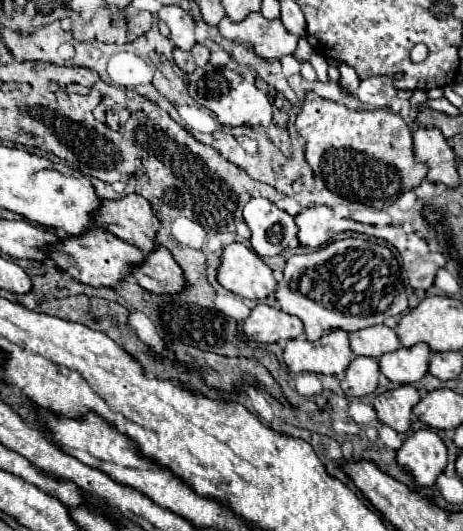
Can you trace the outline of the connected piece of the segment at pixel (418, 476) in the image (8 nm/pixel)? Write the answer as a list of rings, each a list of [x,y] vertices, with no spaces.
[[[421,429],[405,439],[395,461],[413,477],[417,487],[431,487],[447,465],[447,447],[435,431]]]

